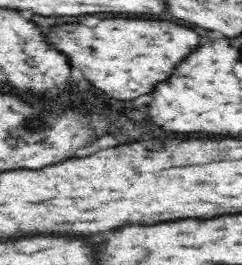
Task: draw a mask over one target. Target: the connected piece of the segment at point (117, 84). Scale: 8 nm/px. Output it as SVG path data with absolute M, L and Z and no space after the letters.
M104 19L96 27L60 25L48 35L48 41L60 49L72 65L78 65L86 79L114 99L136 99L150 93L156 83L168 79L178 63L190 55L200 37L196 31L172 21L152 19Z

